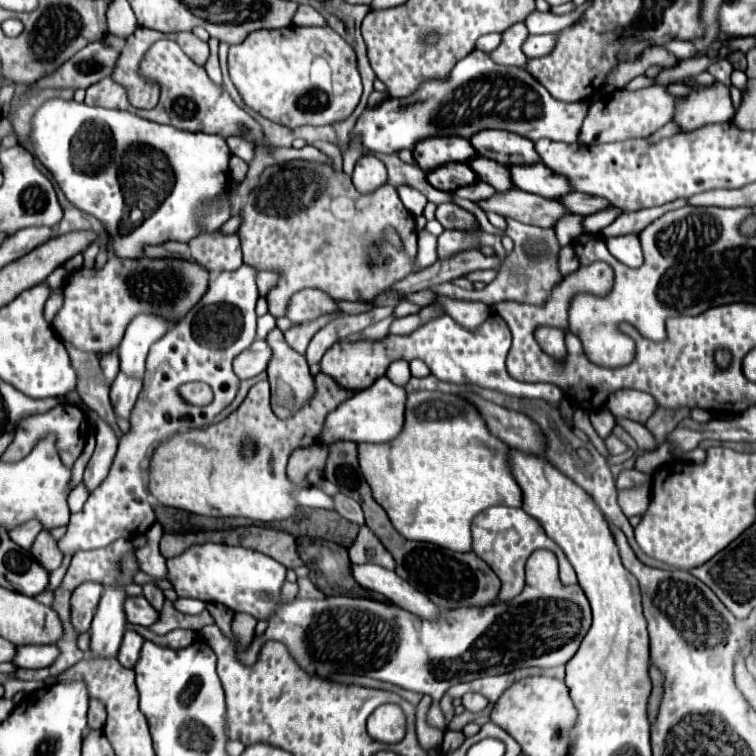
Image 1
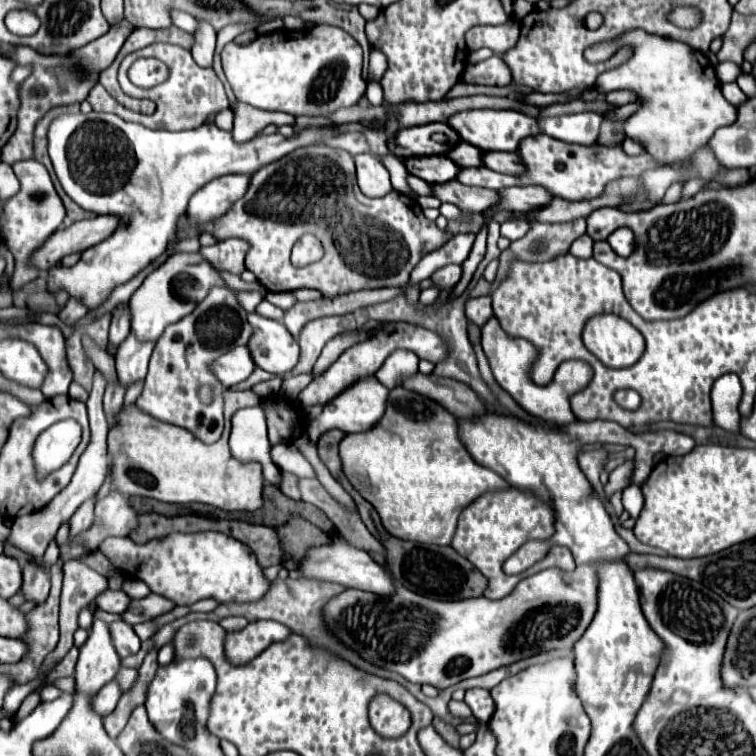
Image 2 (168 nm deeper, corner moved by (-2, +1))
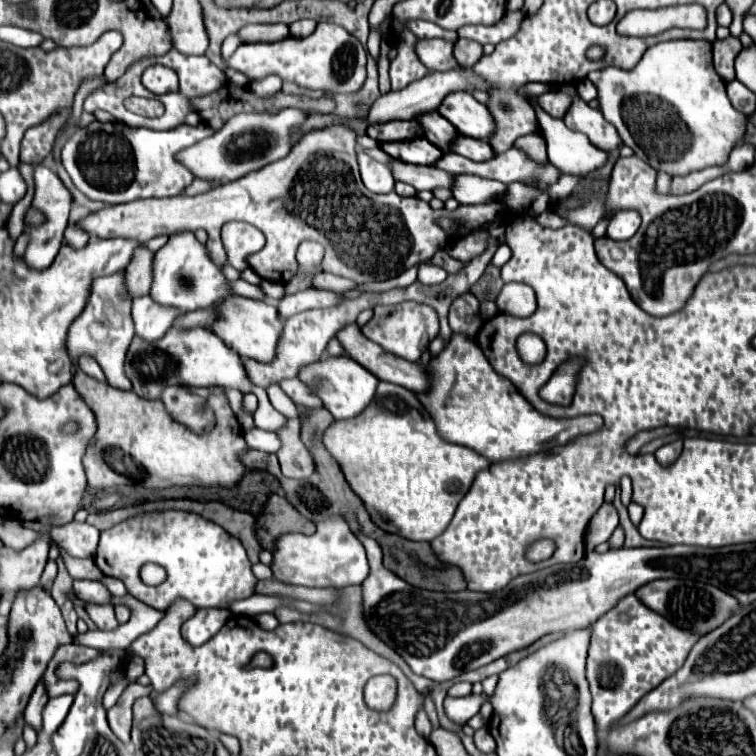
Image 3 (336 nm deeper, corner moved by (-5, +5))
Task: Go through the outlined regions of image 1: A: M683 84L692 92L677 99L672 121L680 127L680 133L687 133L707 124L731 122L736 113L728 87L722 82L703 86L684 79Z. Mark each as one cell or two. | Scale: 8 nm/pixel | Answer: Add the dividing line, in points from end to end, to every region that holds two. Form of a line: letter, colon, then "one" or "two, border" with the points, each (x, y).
A: one

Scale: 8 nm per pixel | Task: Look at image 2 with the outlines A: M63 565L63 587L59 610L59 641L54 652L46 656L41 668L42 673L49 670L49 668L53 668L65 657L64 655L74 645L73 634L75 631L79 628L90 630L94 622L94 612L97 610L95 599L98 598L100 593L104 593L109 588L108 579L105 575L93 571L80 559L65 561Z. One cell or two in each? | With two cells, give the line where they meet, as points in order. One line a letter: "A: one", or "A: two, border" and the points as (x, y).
A: two, border (94, 602), (87, 604), (77, 614), (77, 625), (79, 627)

